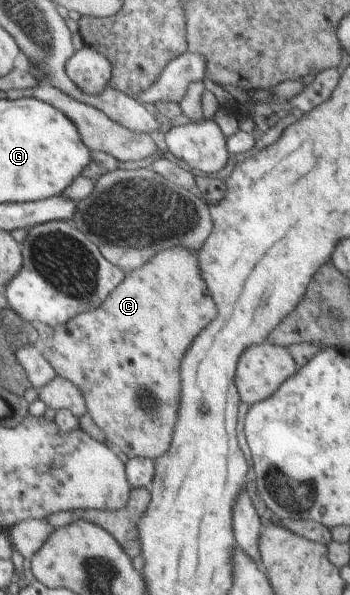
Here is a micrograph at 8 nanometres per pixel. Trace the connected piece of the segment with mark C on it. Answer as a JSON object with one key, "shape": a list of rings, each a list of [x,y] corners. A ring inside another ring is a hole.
{"shape":[[[175,247],[166,251],[158,252],[151,260],[147,260],[143,267],[130,272],[131,277],[125,277],[123,281],[108,297],[105,302],[97,307],[95,310],[85,311],[84,313],[74,316],[65,324],[57,327],[55,333],[51,335],[49,342],[41,343],[40,349],[46,361],[49,361],[56,372],[56,376],[67,379],[73,383],[81,395],[83,395],[86,402],[86,411],[89,412],[91,418],[100,428],[101,432],[105,434],[108,441],[117,442],[123,449],[123,452],[128,455],[128,458],[133,456],[145,457],[151,460],[159,458],[165,449],[170,447],[171,435],[173,435],[173,423],[177,420],[177,405],[179,405],[179,363],[181,363],[181,355],[187,351],[191,339],[213,321],[215,311],[215,303],[205,287],[205,283],[201,283],[199,277],[199,269],[197,269],[197,259],[195,255],[187,253],[181,247]]]}

